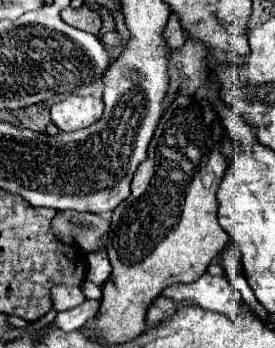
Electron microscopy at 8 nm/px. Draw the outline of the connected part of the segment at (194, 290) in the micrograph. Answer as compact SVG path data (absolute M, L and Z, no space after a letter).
M204 273L200 279L192 283L170 285L162 291L162 295L170 297L172 301L190 301L202 309L218 311L228 317L238 317L244 303L226 275L214 277L208 273Z

